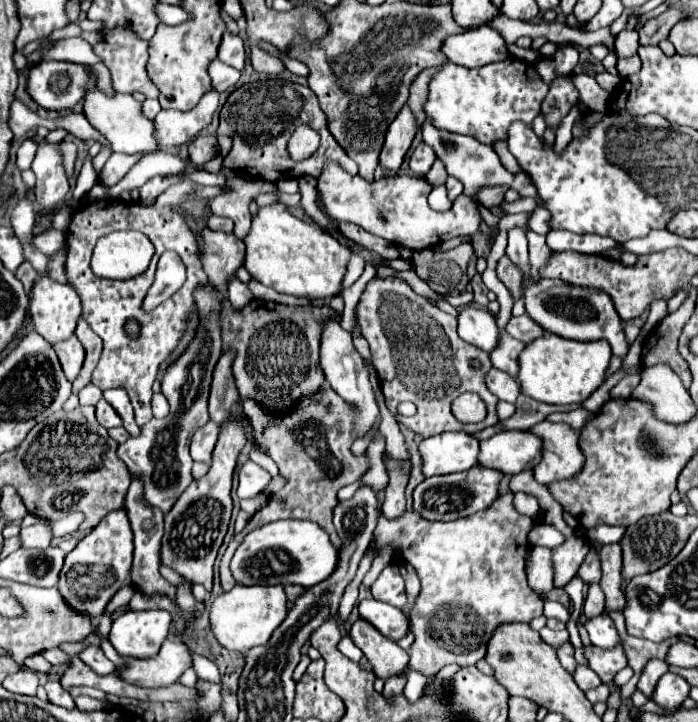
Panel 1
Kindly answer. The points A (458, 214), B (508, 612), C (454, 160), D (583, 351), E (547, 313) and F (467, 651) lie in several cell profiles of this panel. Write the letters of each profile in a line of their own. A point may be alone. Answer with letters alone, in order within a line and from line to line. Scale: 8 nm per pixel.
A
B F
C
D
E

